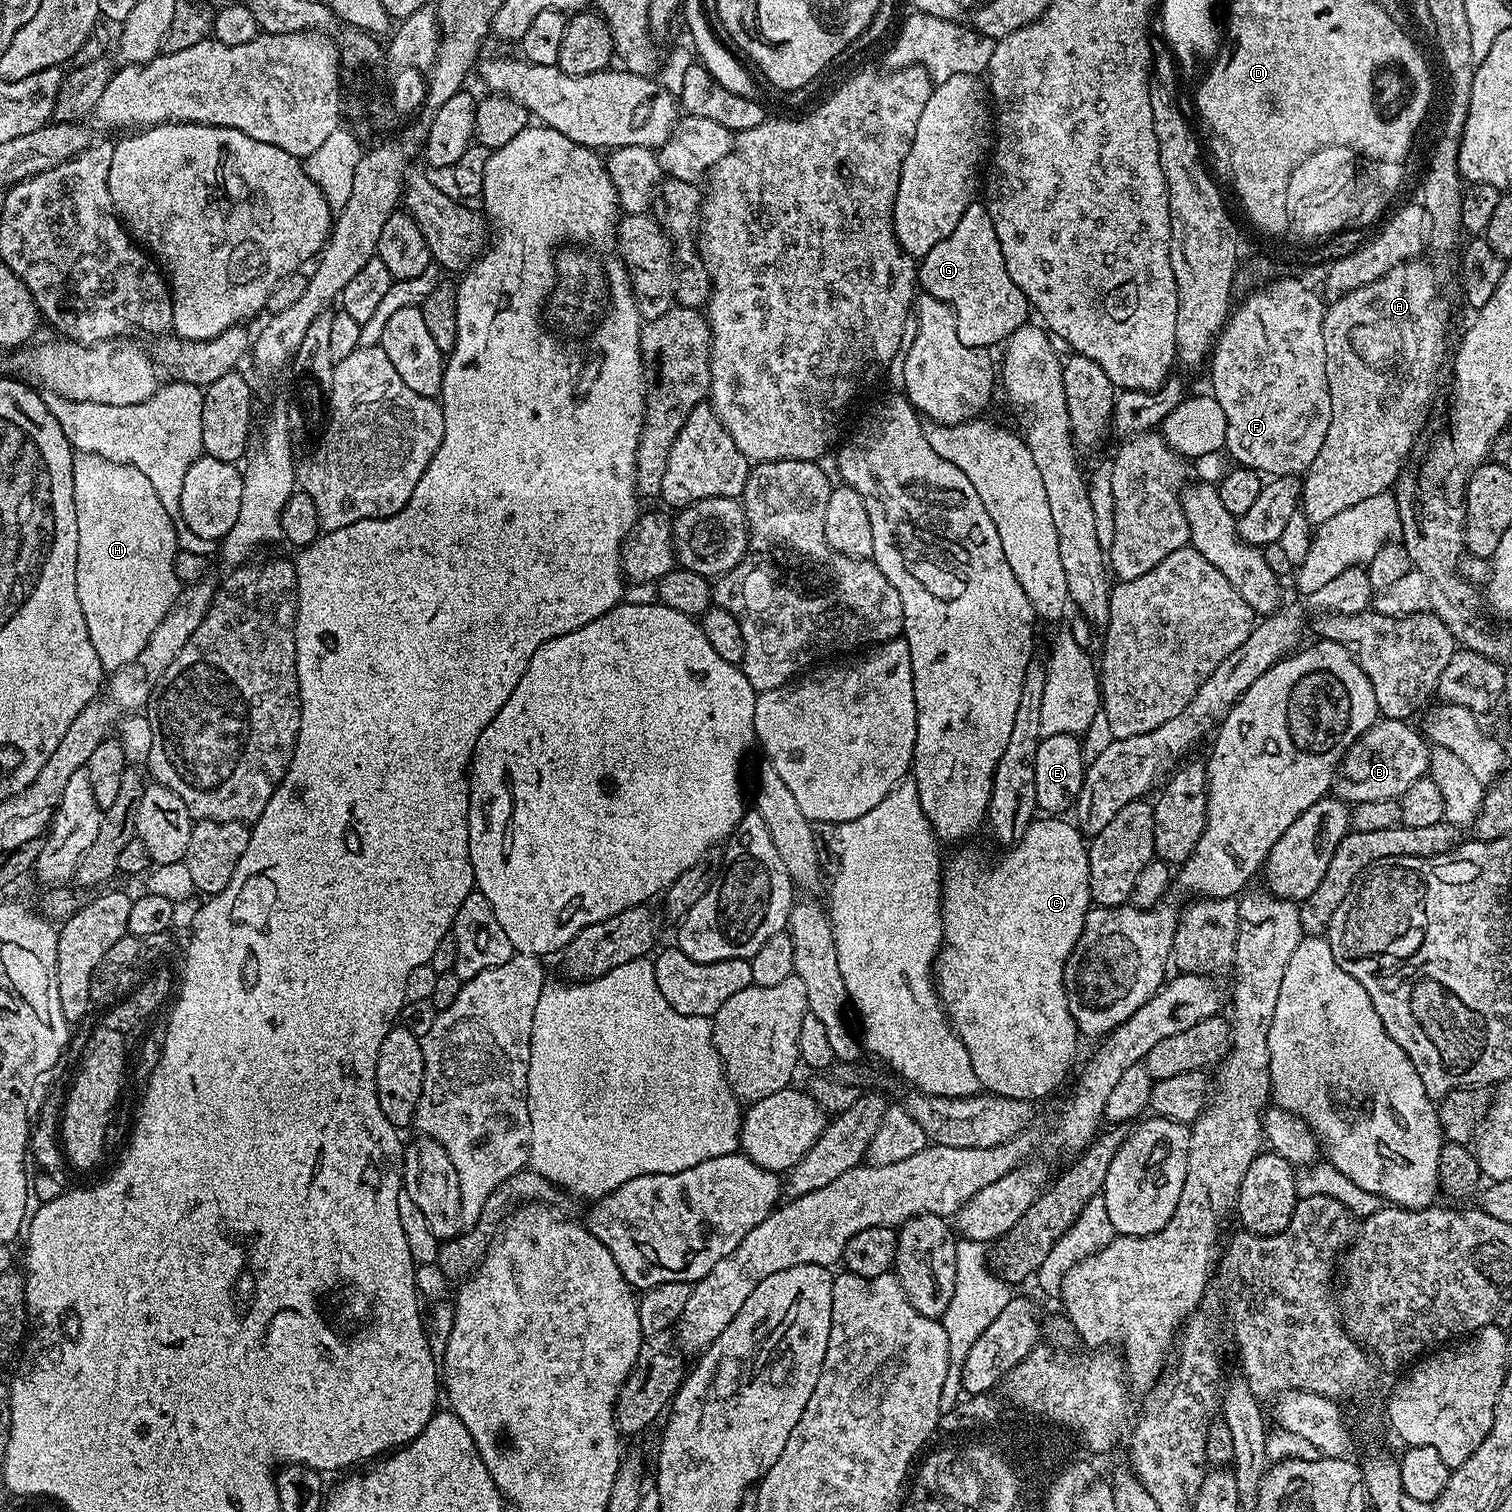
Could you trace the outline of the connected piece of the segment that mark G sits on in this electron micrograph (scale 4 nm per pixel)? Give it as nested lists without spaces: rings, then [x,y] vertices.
[[[974,202],[966,206],[966,214],[958,221],[958,226],[930,254],[926,254],[918,264],[918,284],[927,295],[938,298],[952,307],[952,313],[958,326],[958,338],[962,346],[991,349],[991,344],[1003,345],[1008,337],[1022,325],[1029,323],[1030,305],[1028,297],[1014,286],[1014,278],[1006,270],[1006,262],[1002,258],[1002,246],[998,246],[998,234],[994,234],[994,222],[990,222],[990,214],[983,203]]]

